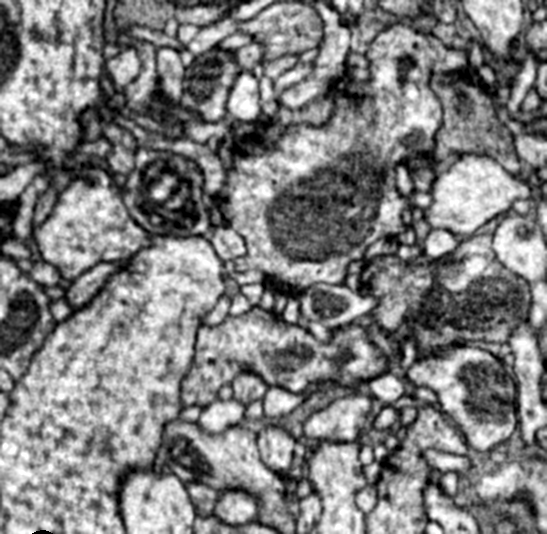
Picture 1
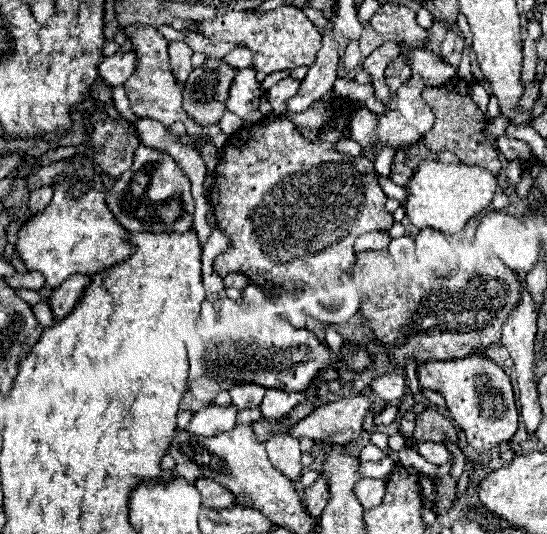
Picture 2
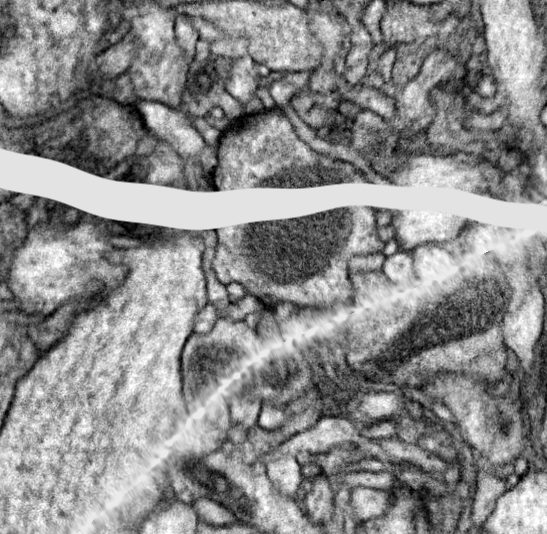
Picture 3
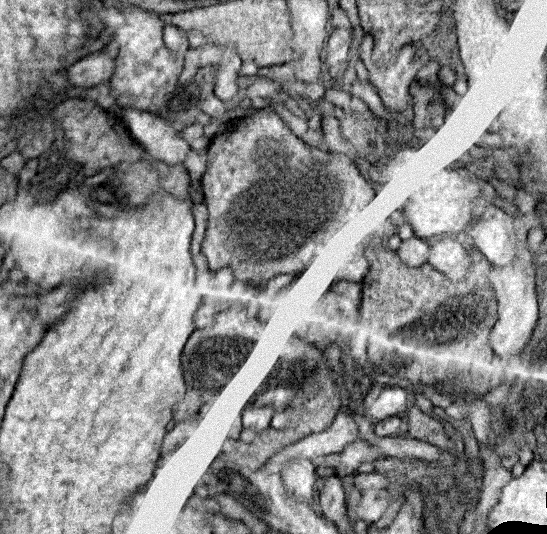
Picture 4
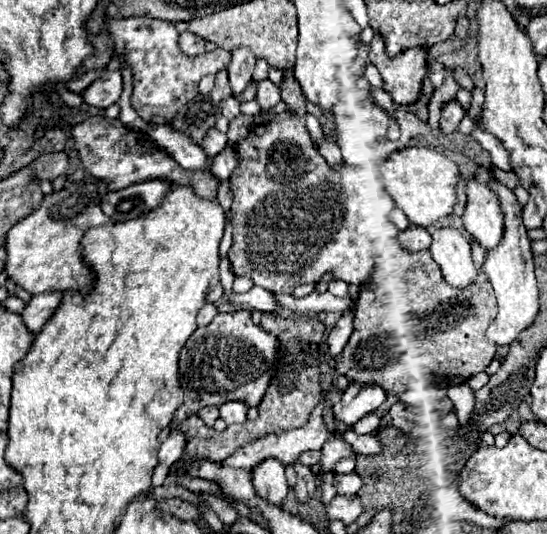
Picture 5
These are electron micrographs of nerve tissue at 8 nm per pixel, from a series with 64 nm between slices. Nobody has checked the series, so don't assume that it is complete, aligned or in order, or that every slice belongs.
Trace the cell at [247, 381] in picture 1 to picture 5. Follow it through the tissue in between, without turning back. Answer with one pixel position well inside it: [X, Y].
[233, 413]

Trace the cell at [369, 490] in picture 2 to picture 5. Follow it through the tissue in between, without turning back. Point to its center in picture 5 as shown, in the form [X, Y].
[347, 509]

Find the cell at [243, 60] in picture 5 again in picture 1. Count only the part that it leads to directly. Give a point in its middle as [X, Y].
[243, 103]

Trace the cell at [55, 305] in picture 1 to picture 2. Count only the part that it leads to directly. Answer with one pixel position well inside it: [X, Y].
[41, 311]

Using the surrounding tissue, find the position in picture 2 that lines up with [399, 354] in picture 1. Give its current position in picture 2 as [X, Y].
[405, 350]

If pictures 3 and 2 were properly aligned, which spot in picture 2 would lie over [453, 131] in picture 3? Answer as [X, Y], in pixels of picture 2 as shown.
[451, 139]

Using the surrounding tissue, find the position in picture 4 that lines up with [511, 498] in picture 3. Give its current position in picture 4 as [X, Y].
[516, 486]

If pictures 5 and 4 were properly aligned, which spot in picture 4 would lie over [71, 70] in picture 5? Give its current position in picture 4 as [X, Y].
[55, 46]

